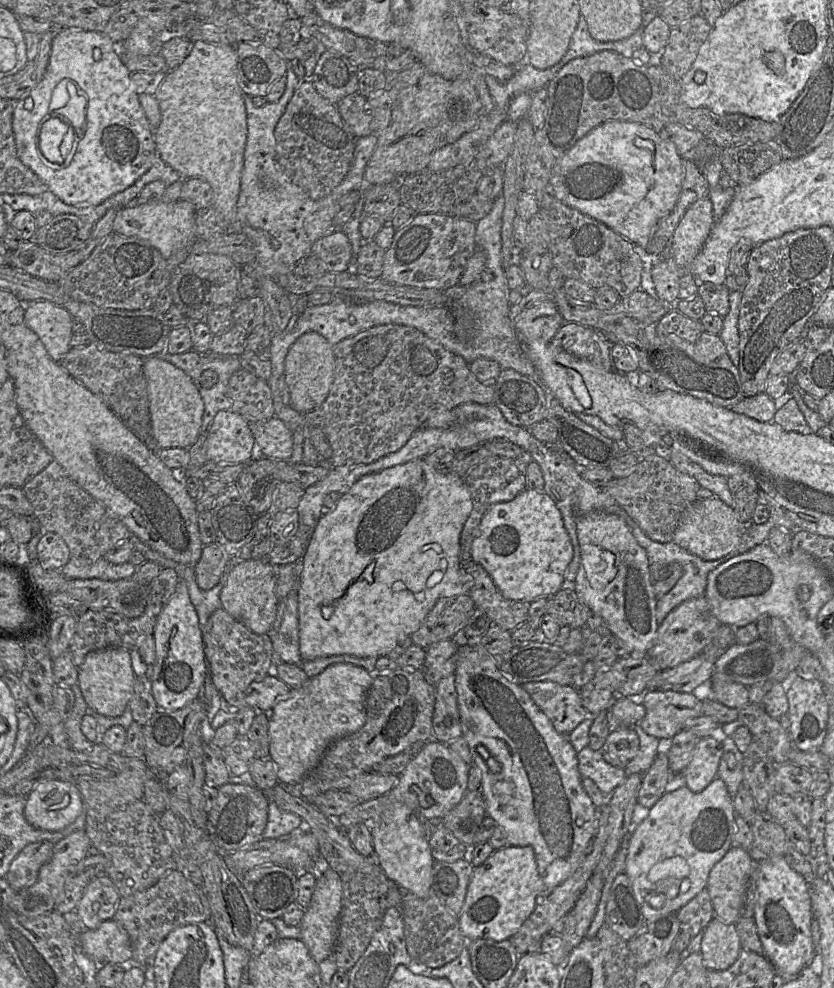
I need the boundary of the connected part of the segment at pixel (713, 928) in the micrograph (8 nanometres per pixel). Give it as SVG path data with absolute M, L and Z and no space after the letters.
M714 917L704 929L700 952L708 970L728 969L737 960L741 949L735 924L726 924Z

